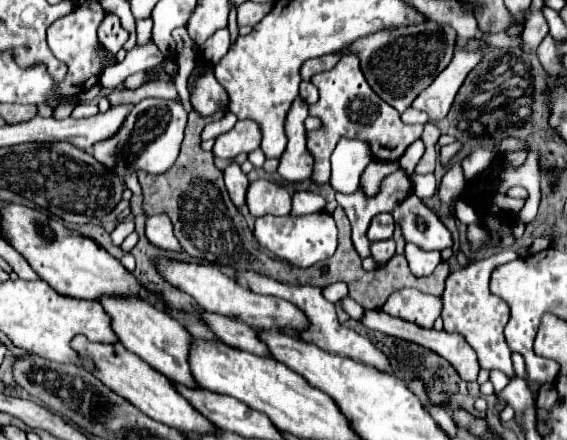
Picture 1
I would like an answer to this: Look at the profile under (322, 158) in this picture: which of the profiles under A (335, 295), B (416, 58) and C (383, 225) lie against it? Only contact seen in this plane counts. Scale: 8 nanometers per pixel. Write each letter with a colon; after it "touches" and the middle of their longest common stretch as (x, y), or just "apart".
A: apart
B: touches (364, 77)
C: apart

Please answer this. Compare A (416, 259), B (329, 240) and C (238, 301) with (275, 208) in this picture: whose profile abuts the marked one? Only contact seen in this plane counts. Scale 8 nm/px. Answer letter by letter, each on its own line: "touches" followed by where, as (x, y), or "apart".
A: apart
B: touches (273, 214)
C: apart

